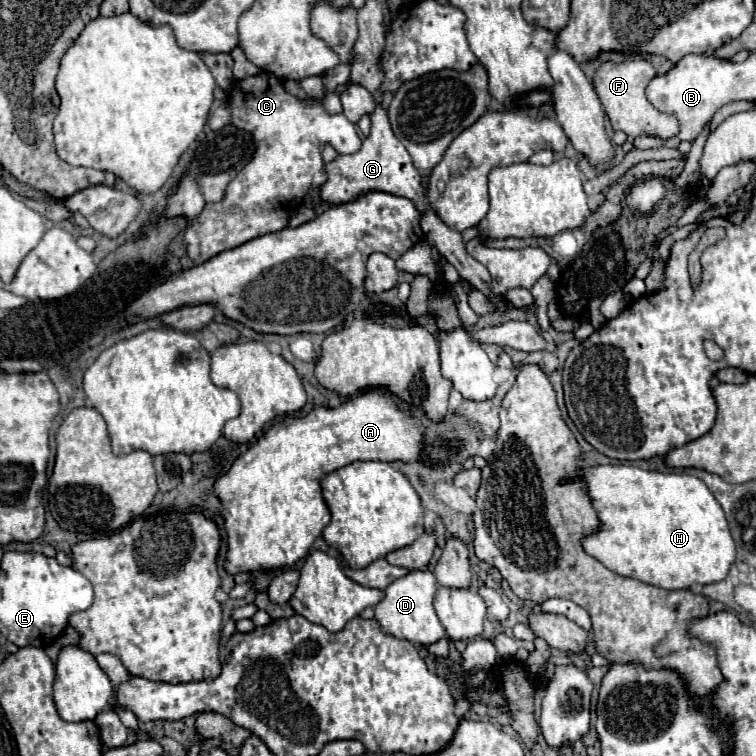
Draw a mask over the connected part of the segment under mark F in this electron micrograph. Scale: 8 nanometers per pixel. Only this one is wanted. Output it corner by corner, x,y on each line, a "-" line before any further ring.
634,58
626,62
604,62
596,70
592,82
596,88
596,94
610,118
610,124
614,130
622,130
628,136
640,136
640,134
656,134
656,136
674,136
678,132
678,124
674,116
658,112
646,98
644,90
648,82
658,74
658,68
646,60
646,58

